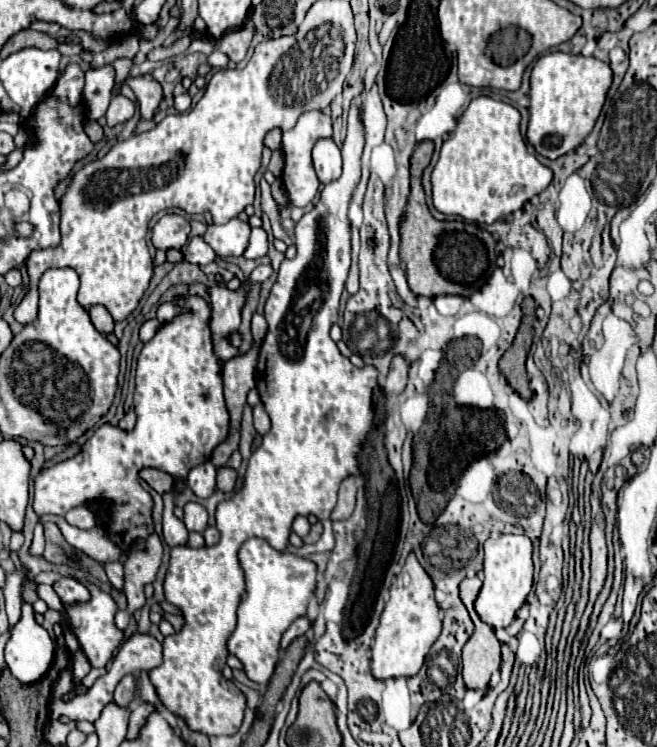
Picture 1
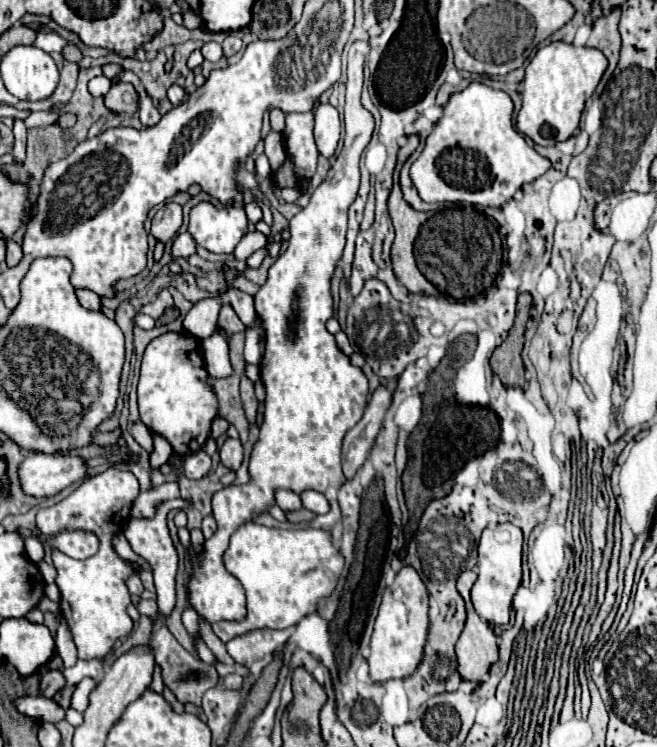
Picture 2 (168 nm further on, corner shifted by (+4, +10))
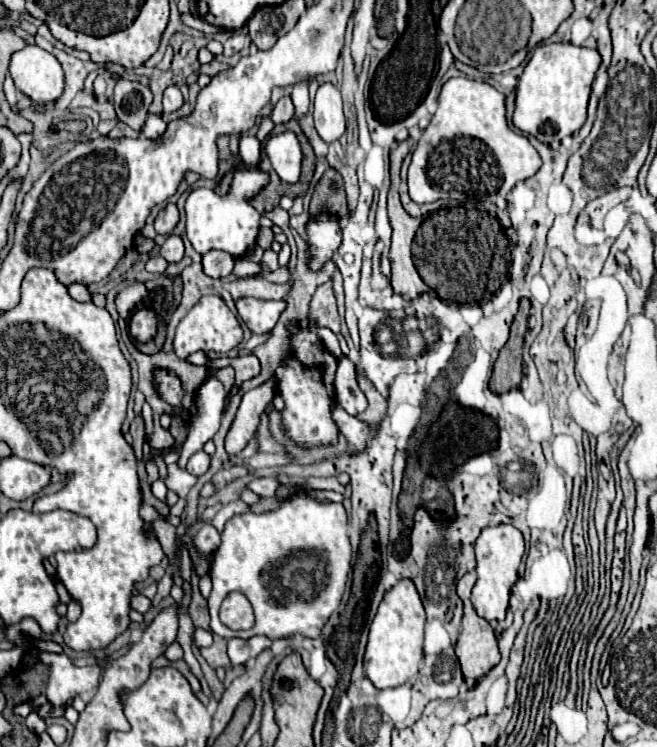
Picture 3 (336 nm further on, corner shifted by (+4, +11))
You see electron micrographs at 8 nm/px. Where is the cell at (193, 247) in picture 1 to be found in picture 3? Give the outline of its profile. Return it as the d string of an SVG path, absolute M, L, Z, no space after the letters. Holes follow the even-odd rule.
M168 236L166 242L160 246L160 254L168 260L168 262L180 262L184 258L184 242L180 236Z

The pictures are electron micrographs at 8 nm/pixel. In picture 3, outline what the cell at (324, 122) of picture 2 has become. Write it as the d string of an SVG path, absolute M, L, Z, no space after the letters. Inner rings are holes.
M322 84L314 100L314 124L320 138L330 144L344 134L343 101L332 84Z

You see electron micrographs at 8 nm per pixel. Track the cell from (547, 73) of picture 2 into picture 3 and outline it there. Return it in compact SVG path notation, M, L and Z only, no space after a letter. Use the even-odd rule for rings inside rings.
M556 42L536 48L518 80L516 110L512 120L514 126L526 134L536 136L544 144L572 136L586 122L590 86L600 62L602 58L598 50L574 44Z

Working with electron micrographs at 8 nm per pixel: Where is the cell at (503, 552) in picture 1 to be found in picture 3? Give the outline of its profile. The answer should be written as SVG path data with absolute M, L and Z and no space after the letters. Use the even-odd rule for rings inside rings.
M498 524L492 528L484 528L476 540L476 574L478 580L472 588L472 604L476 614L488 620L494 628L504 620L508 610L510 588L518 580L518 566L524 554L524 538L518 528L510 524Z

